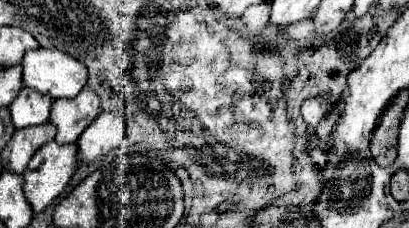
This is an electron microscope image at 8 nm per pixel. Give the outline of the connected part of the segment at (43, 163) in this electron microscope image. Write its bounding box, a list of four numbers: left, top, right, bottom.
[25,142,77,212]

